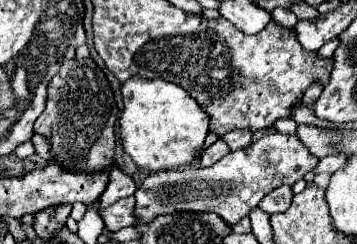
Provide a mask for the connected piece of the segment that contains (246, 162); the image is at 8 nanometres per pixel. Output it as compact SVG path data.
M268 133L254 141L246 149L230 151L216 165L206 169L174 169L152 173L144 179L142 187L136 191L136 217L142 221L152 221L160 213L174 211L198 211L198 213L218 213L230 225L238 223L242 217L250 215L254 207L280 185L294 185L308 171L318 165L318 159L300 143L296 135Z

